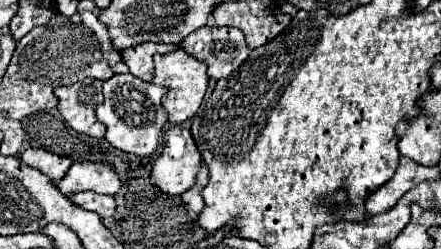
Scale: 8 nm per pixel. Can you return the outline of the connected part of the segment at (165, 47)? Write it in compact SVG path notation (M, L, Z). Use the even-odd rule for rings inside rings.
M138 44L138 48L126 48L122 52L124 64L130 68L130 74L150 82L154 76L154 62L152 56L156 52L168 54L174 48L180 48L180 44Z

